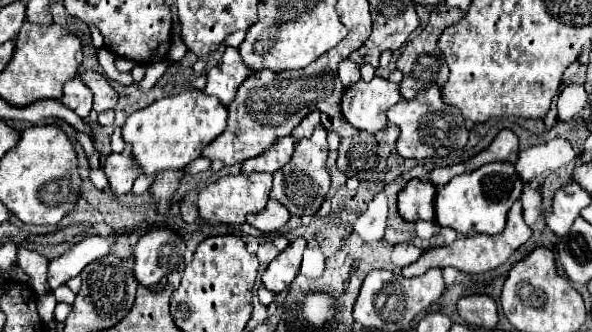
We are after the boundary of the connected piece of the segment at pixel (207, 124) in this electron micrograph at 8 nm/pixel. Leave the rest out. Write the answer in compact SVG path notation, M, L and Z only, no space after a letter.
M192 88L168 98L160 98L128 116L126 124L122 126L122 134L124 140L132 144L132 154L144 168L144 174L158 174L156 182L150 186L150 192L154 194L156 204L160 204L160 212L168 212L170 208L170 198L176 192L180 178L184 176L180 168L196 160L200 150L224 132L226 114L226 106L220 104L216 96L208 96Z

